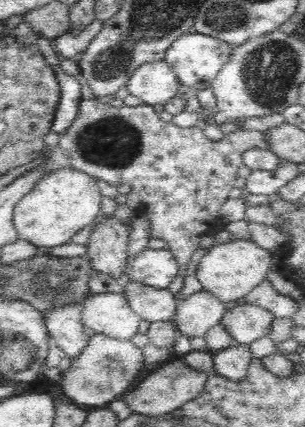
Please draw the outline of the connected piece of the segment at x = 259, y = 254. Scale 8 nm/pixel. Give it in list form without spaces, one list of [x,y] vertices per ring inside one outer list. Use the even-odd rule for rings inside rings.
[[[237,238],[237,240],[228,243],[215,243],[200,259],[196,269],[196,277],[203,290],[212,293],[222,302],[236,301],[263,283],[270,268],[271,257],[272,252],[259,247],[252,240]]]

